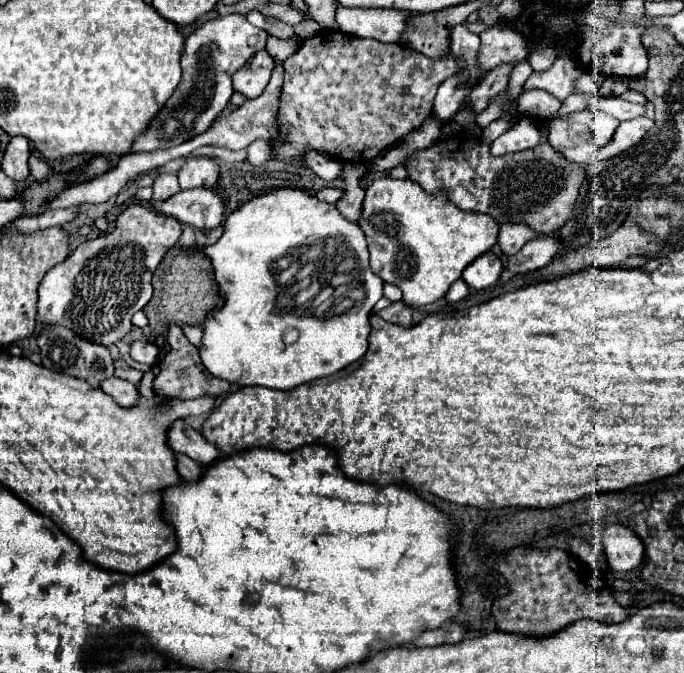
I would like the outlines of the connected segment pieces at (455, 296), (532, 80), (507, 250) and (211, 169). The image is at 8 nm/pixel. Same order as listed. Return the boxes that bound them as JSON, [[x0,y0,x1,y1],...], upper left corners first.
[[446,280,468,302],[529,56,582,100],[498,224,540,256],[178,156,218,188]]

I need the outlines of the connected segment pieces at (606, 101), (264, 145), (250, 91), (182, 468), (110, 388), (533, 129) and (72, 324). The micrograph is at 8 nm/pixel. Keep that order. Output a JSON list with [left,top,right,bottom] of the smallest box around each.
[[588,96,646,120],[248,140,270,166],[232,50,274,100],[176,454,202,482],[100,378,138,406],[490,116,546,156],[38,202,182,346]]

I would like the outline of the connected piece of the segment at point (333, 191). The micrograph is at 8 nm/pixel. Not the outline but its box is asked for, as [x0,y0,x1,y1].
[316,188,342,204]

